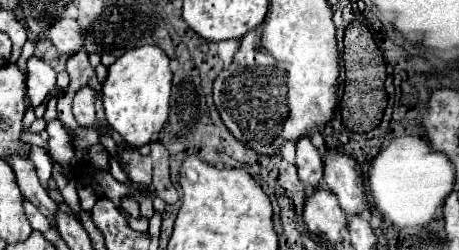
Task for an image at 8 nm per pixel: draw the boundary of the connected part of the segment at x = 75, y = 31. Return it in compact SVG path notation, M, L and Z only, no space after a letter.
M69 17L57 19L55 25L51 25L47 29L47 33L49 33L53 45L57 47L57 51L63 55L75 55L85 45L81 27L77 25L75 19L69 19Z

